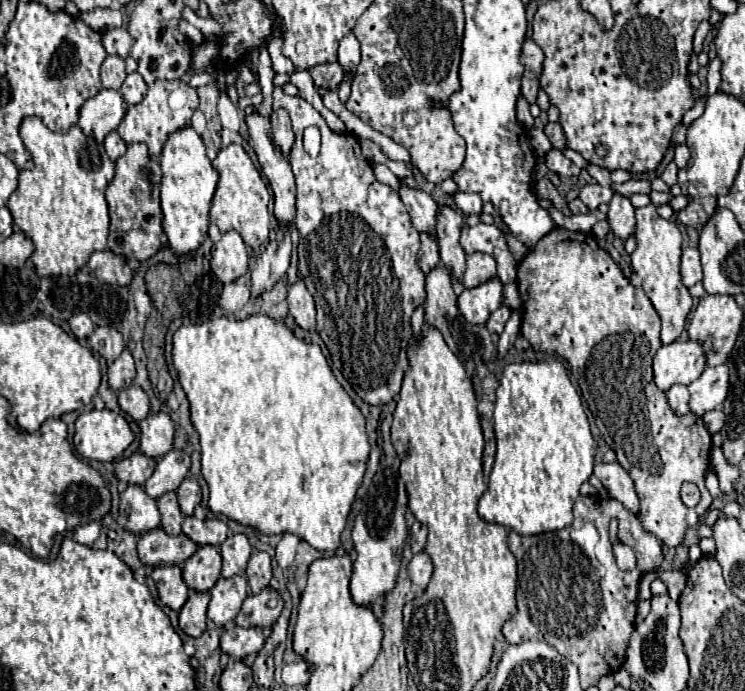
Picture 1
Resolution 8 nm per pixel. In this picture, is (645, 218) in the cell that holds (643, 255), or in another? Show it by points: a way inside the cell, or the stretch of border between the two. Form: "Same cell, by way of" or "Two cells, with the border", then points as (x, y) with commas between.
Same cell, by way of (644, 237)

